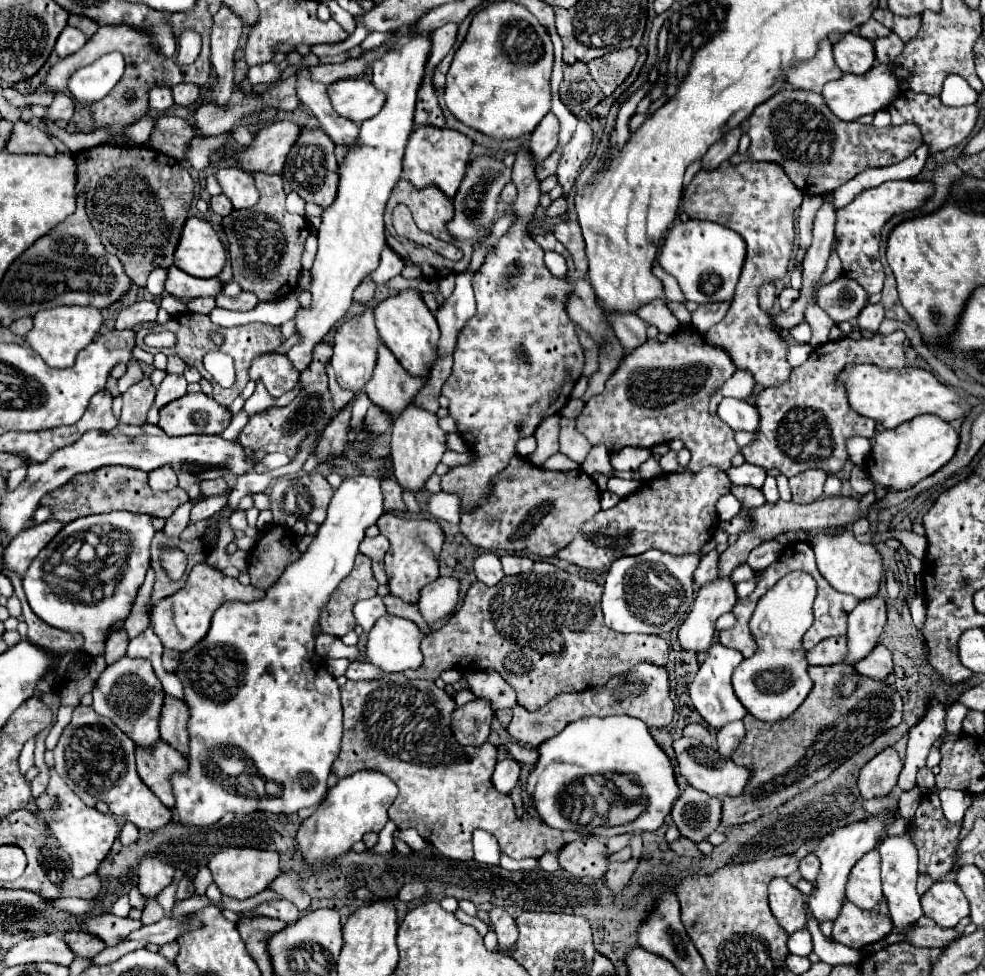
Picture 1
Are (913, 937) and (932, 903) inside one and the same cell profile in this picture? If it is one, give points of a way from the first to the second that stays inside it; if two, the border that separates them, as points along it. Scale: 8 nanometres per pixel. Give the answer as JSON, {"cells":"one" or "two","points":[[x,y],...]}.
{"cells":"two","points":[[924,914],[927,917],[933,919],[933,921],[935,921],[935,923],[937,923],[937,925],[940,925],[941,927],[954,928]]}

